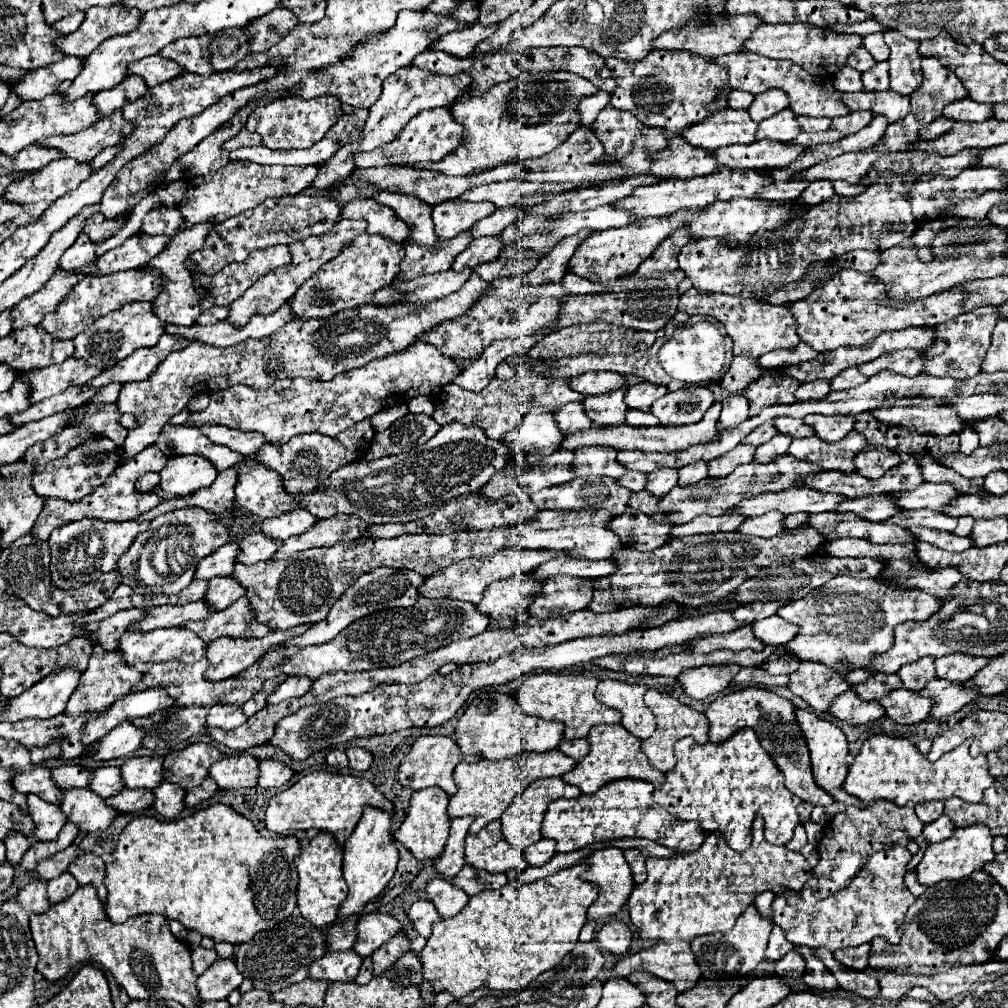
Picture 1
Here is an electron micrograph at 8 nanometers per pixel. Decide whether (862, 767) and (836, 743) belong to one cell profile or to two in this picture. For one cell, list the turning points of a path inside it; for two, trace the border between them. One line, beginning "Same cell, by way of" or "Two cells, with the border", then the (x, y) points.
Two cells, with the border (850, 762), (849, 773), (842, 787), (845, 792), (856, 796), (862, 803)

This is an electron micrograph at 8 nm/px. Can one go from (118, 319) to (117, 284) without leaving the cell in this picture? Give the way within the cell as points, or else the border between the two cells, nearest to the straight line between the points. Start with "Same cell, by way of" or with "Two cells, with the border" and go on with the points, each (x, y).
Two cells, with the border (81, 333), (101, 316), (106, 316), (113, 310), (118, 310), (132, 303), (141, 303), (142, 301), (150, 303)

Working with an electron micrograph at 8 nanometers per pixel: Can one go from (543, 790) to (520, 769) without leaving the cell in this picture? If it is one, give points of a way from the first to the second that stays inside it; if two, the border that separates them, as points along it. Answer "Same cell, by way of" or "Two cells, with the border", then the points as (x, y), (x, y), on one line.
Two cells, with the border (500, 819), (503, 812), (513, 801), (513, 798), (521, 794), (533, 782), (543, 778), (562, 777)

